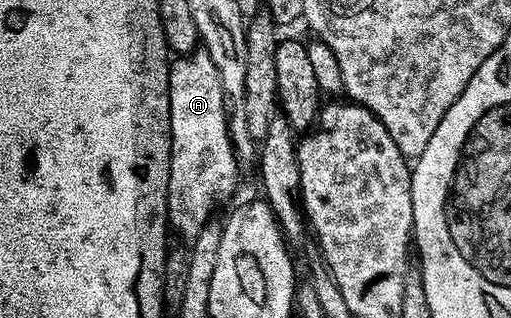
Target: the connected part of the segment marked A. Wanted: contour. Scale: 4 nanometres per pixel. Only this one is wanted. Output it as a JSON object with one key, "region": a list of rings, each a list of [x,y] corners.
{"region":[[[197,47],[191,53],[185,53],[177,56],[175,60],[168,66],[168,98],[170,99],[170,179],[168,180],[168,224],[171,232],[177,233],[180,237],[193,239],[198,235],[198,231],[202,231],[202,227],[206,227],[208,221],[213,220],[216,208],[223,201],[228,201],[232,197],[232,192],[236,189],[236,184],[240,181],[240,172],[242,166],[236,160],[236,148],[232,146],[232,136],[228,130],[228,98],[224,96],[224,88],[222,87],[222,79],[218,79],[218,67],[214,67],[210,55],[203,47]]]}

